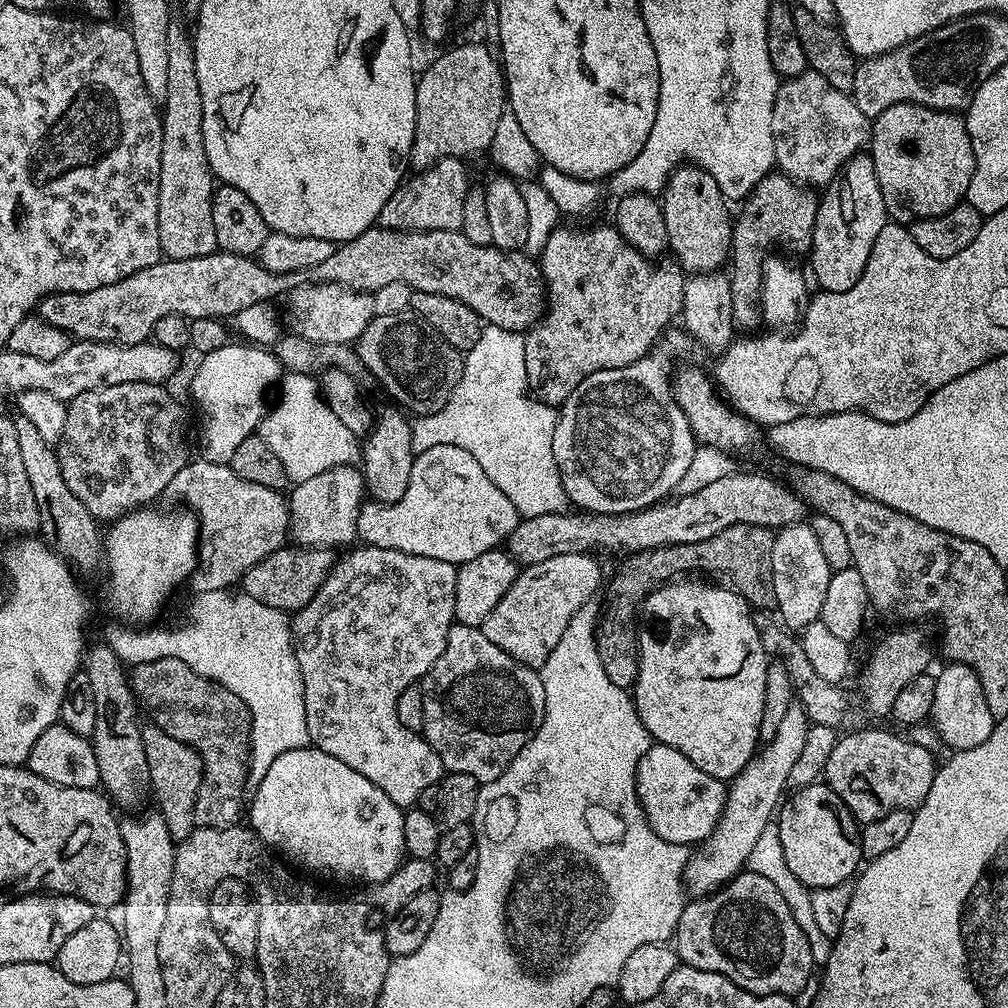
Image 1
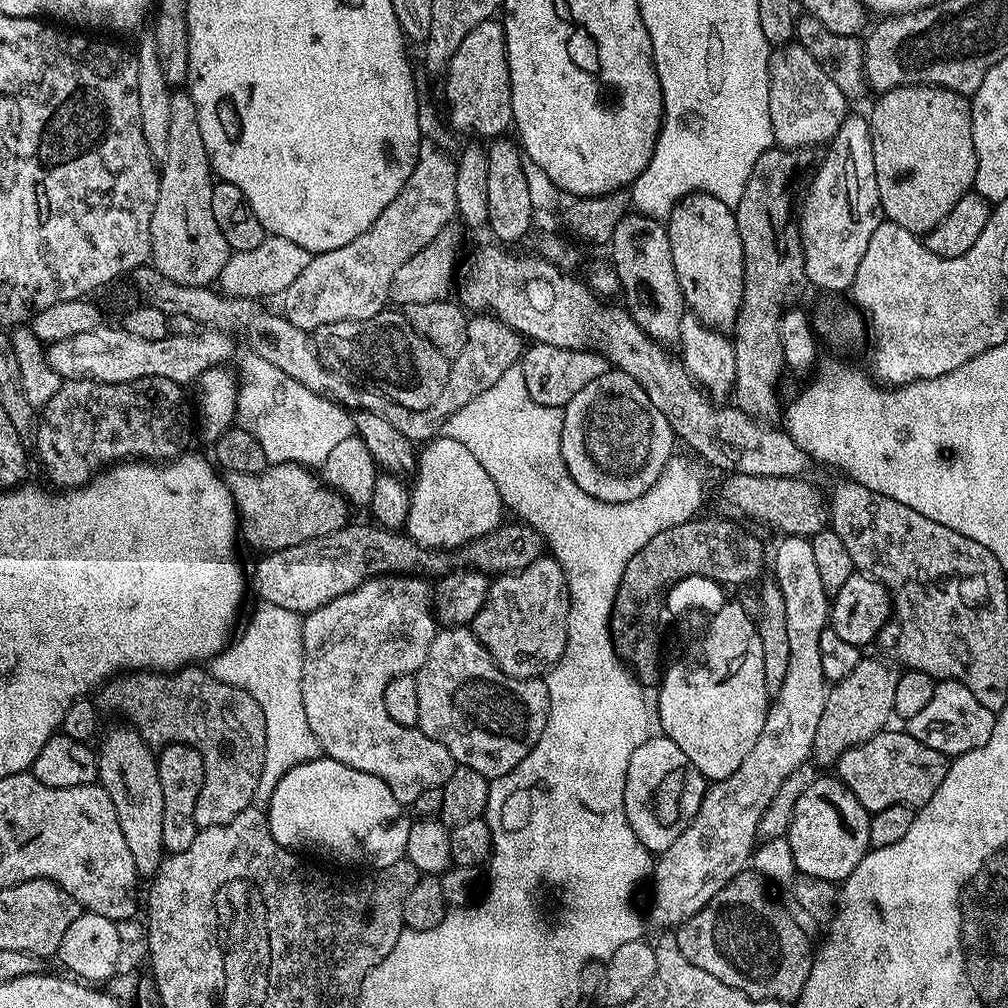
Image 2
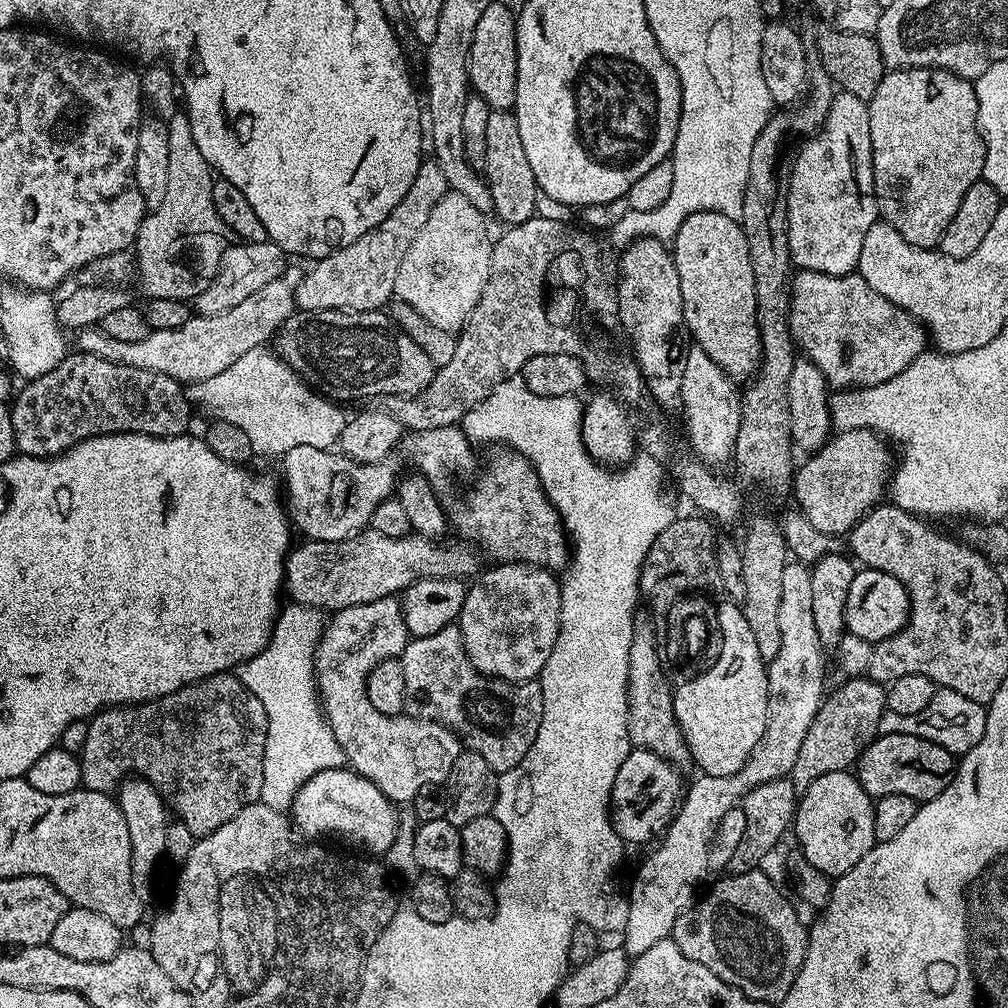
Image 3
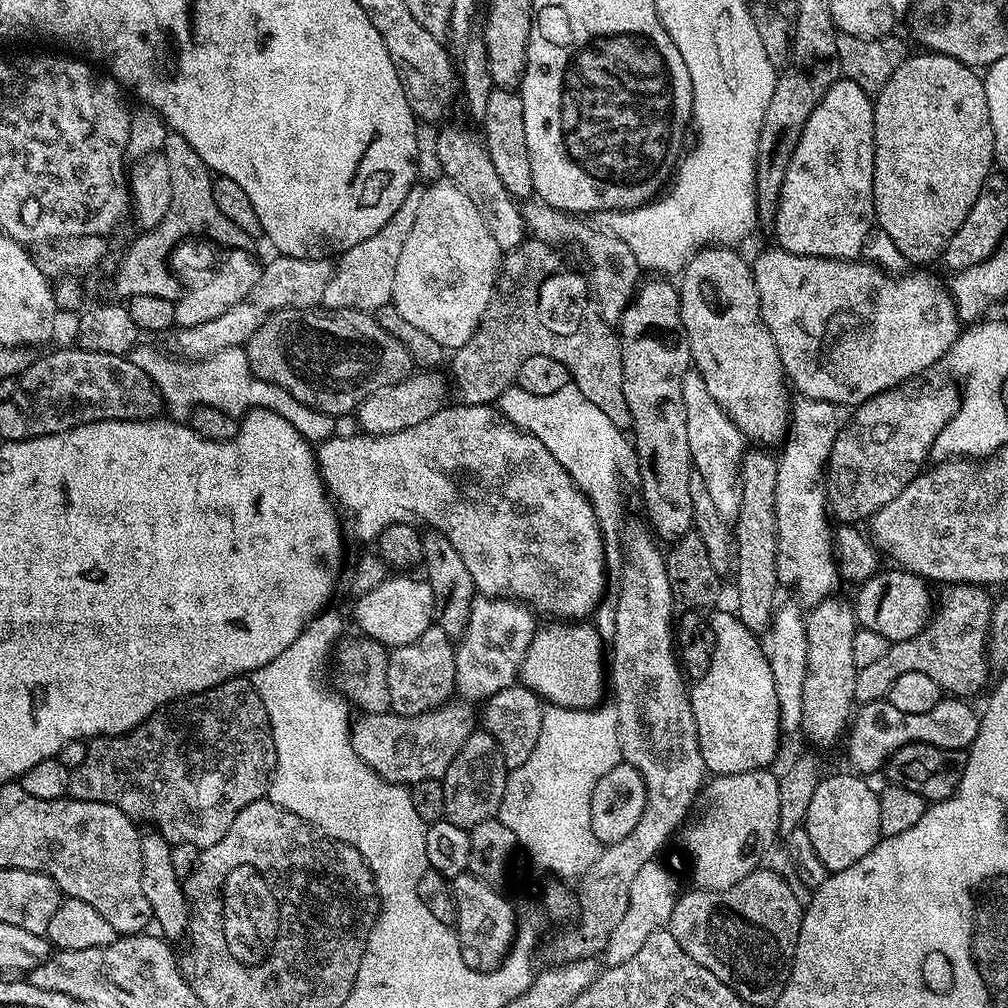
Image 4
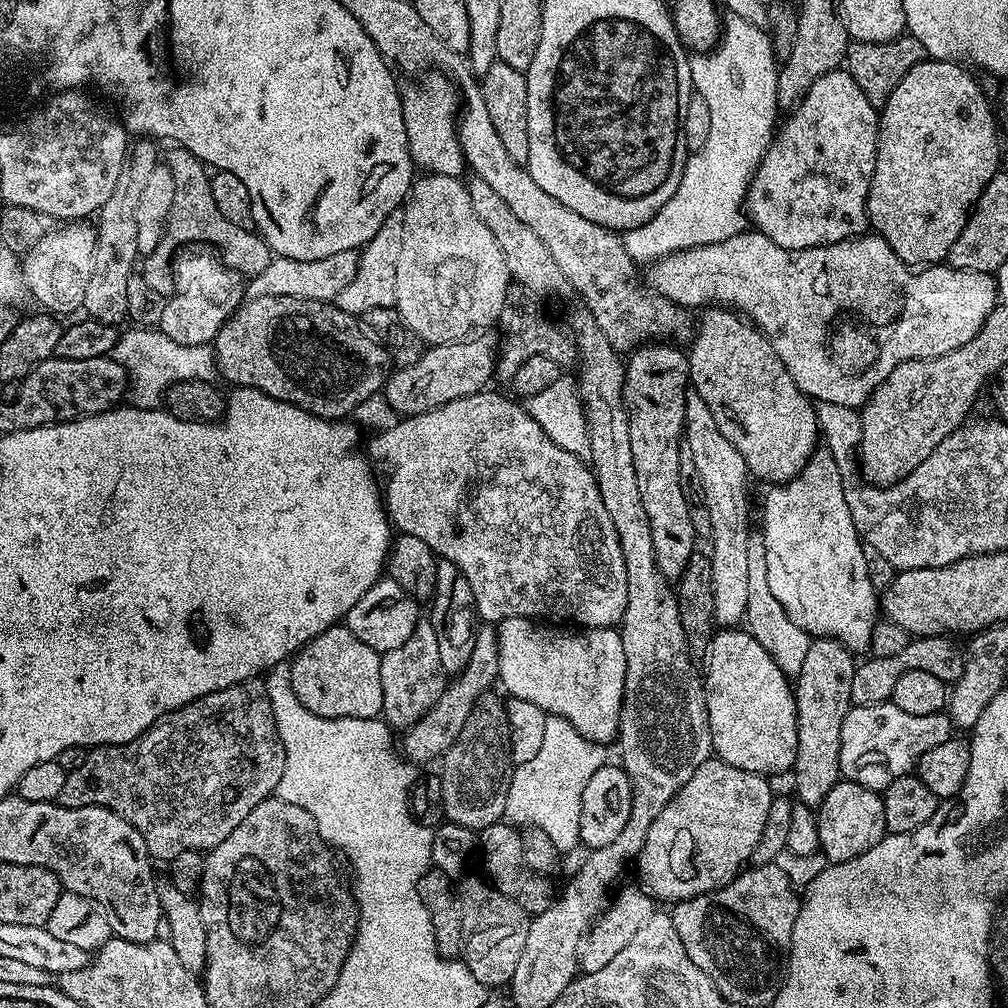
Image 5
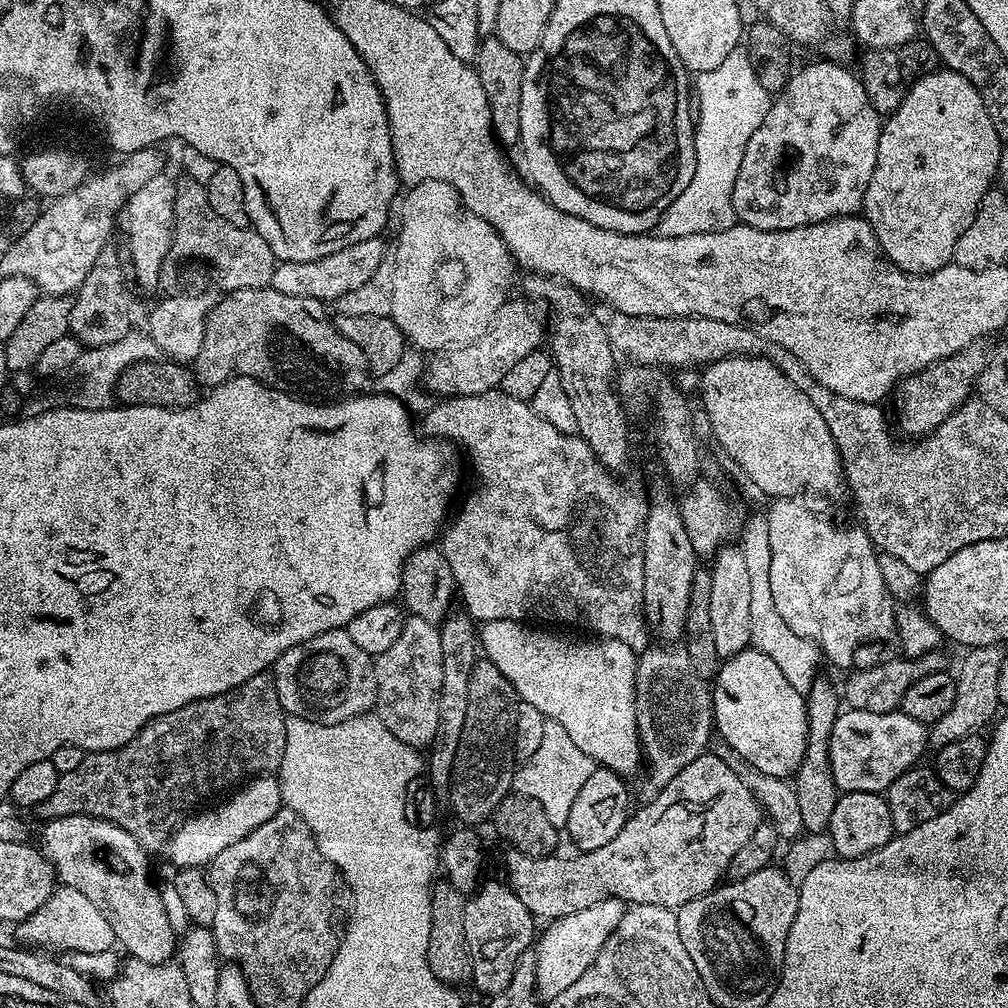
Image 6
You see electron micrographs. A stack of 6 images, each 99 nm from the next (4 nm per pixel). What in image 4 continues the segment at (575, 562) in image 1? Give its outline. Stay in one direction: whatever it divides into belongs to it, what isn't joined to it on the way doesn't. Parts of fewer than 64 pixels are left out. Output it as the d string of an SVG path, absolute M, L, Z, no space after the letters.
M477 595L470 610L470 622L464 633L458 637L455 645L456 653L456 691L457 697L464 700L488 700L491 701L498 693L517 683L520 675L520 667L526 658L527 648L531 644L537 629L533 609L525 606L519 600L501 598L498 596Z

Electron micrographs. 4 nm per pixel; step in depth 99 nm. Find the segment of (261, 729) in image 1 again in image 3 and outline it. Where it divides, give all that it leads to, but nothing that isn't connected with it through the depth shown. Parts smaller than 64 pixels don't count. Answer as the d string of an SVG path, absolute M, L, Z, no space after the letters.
M285 603L266 647L238 669L241 682L262 702L268 719L259 803L282 813L291 809L296 792L313 774L345 763L342 746L338 746L324 719L316 691L314 657L325 623L326 616L321 609Z

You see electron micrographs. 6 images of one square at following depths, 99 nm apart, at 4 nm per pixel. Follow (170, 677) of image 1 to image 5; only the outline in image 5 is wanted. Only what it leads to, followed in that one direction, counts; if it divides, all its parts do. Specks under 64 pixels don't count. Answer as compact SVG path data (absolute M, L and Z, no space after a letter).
M253 678L229 688L206 694L186 706L167 712L165 716L159 716L146 731L130 742L125 744L101 744L93 747L85 755L82 766L78 766L68 773L66 786L62 786L62 794L58 794L55 803L67 808L94 806L95 804L99 808L109 808L114 814L118 814L126 822L130 822L130 826L134 826L134 830L138 830L138 834L142 834L142 838L146 842L146 850L153 861L171 862L178 854L182 854L186 848L195 852L204 852L218 846L218 842L222 842L222 838L227 838L233 832L234 826L238 826L238 822L242 822L242 818L246 818L246 814L250 814L250 810L254 810L254 806L258 806L258 802L268 799L269 796L275 793L278 782L282 782L283 769L284 743L280 741L278 726L274 722L272 699L268 696L267 687L259 679Z

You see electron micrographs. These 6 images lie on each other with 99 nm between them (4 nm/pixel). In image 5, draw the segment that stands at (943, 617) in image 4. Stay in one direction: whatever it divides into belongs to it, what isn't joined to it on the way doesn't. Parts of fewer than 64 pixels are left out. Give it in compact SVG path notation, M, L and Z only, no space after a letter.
M926 636L909 639L906 650L898 650L898 654L890 654L886 658L872 656L868 661L857 663L854 670L854 682L850 686L850 698L855 706L874 706L891 701L892 691L898 678L910 670L926 670L926 674L934 674L934 678L942 678L945 682L955 682L962 674L964 652L956 649L955 639L948 636Z

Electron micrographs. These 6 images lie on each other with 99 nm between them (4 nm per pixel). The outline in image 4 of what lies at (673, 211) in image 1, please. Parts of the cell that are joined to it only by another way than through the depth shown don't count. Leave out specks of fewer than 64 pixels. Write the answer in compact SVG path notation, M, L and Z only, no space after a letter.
M705 246L692 255L688 260L683 272L678 276L678 291L680 294L680 317L684 323L684 333L688 336L688 345L692 351L692 362L695 371L699 372L702 381L706 384L706 389L710 390L710 395L718 406L722 406L722 410L726 410L726 414L734 422L734 426L738 426L738 430L749 441L752 440L756 446L772 446L768 444L779 445L788 433L789 413L790 413L790 393L789 385L786 383L784 367L782 366L782 358L778 358L778 346L774 342L774 338L770 334L770 330L766 326L766 322L760 313L760 295L756 289L756 283L752 277L752 265L746 259L743 260L739 256L737 249L732 246Z

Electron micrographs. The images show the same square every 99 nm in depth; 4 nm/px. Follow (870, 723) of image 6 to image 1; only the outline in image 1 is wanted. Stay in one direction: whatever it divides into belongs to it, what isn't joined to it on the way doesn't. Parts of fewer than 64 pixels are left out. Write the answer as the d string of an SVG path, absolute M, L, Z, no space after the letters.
M948 662L943 666L945 668L941 672L935 673L936 685L934 686L934 706L930 717L931 727L936 729L939 743L945 744L948 750L961 752L970 750L974 746L982 746L982 742L986 742L986 738L990 738L994 723L990 714L990 706L986 702L986 694L982 690L982 682L978 682L978 674L974 674L974 670L970 670L970 666L955 662Z

